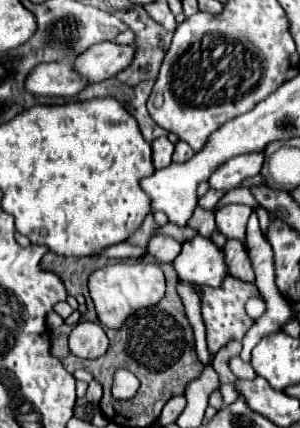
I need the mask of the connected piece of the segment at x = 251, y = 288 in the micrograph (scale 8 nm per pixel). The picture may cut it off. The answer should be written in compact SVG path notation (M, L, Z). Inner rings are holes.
M225 275L223 283L219 287L205 287L205 285L193 285L195 289L199 289L199 297L201 297L201 317L203 317L203 323L205 323L205 335L207 335L207 347L209 347L209 353L215 355L219 349L223 349L229 341L237 339L241 341L245 337L245 333L253 327L255 319L251 319L245 311L245 303L247 299L251 297L261 297L259 293L259 287L255 283L247 283L247 281L241 281L233 275Z

